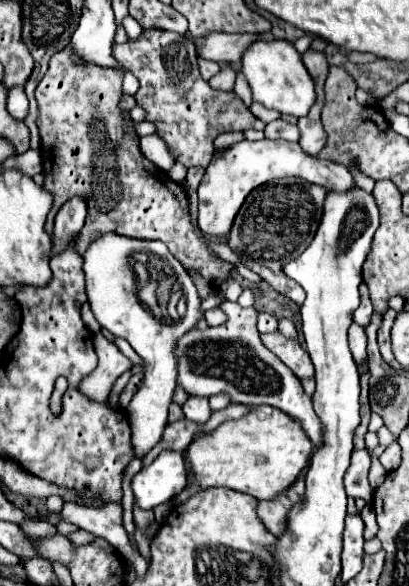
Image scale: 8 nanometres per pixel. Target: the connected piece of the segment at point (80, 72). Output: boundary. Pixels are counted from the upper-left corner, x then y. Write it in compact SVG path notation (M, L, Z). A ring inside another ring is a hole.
M69 47L51 57L49 69L35 89L39 103L37 125L41 131L43 187L53 195L45 231L52 236L57 209L73 195L83 195L89 199L89 212L75 242L78 253L83 253L83 247L103 231L115 231L135 239L157 239L169 247L183 267L199 271L199 275L211 279L211 283L223 283L233 271L233 265L215 255L201 237L211 243L227 243L227 239L197 231L191 221L185 189L139 151L133 121L123 121L117 109L119 97L123 95L123 73L113 67L73 65L71 59L67 59L67 51Z

